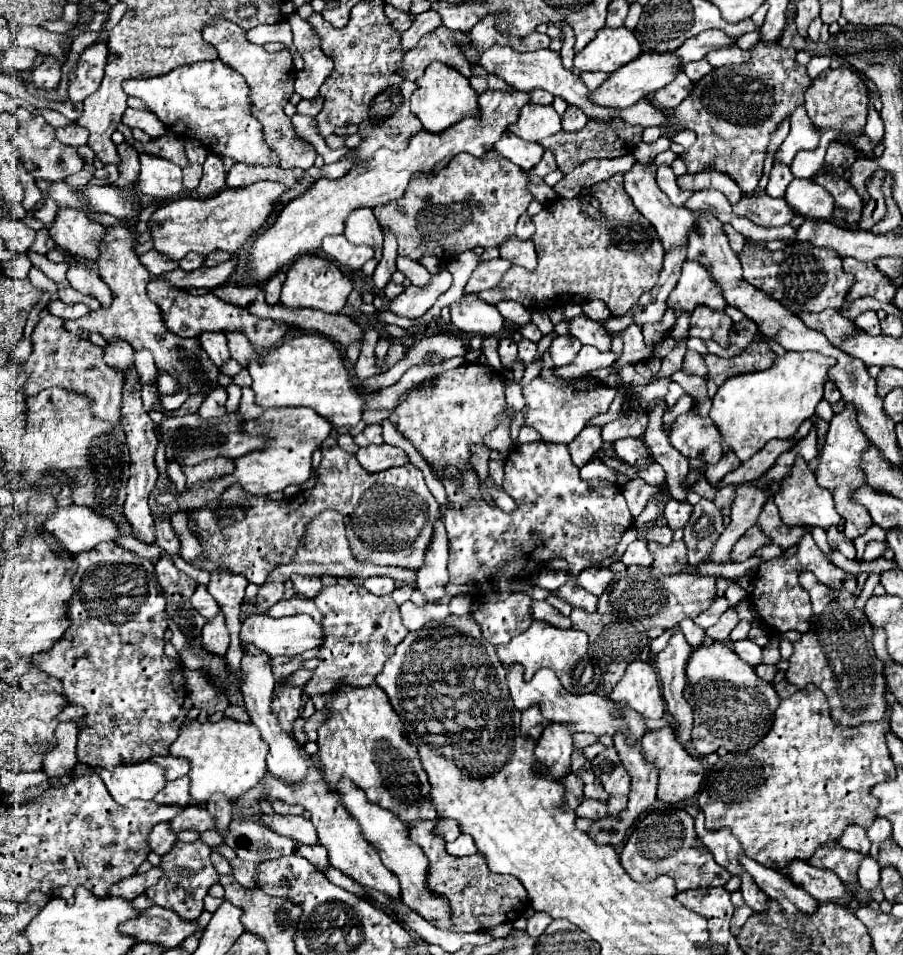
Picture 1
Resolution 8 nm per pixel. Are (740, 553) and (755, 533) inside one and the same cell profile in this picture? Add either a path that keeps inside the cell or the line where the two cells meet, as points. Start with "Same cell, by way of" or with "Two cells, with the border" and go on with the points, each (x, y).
Same cell, by way of (748, 542)

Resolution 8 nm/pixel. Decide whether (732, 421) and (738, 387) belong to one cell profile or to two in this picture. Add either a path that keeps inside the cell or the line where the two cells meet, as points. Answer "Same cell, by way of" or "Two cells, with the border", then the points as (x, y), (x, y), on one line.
Same cell, by way of (732, 409)

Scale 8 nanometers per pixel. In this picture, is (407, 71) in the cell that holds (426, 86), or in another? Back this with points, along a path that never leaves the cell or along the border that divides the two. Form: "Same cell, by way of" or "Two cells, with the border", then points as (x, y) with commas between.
Two cells, with the border (416, 82), (419, 77), (423, 76), (425, 69), (435, 61), (440, 61), (469, 78)

